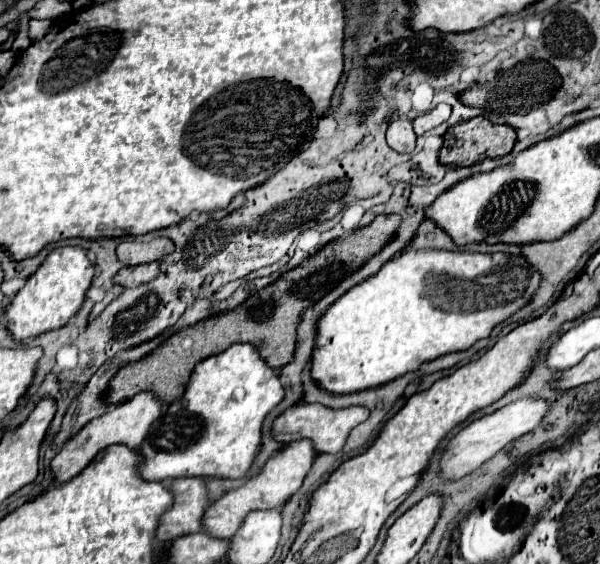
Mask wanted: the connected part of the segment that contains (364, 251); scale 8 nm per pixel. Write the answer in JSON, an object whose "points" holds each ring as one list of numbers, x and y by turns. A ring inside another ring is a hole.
{"points":[[379,215,367,227,357,229,347,237,339,237,339,239,327,243,315,255,305,259,301,265,283,273,275,283,253,293,237,309,223,311,223,313,213,315,205,321,199,321,191,327,179,329,167,341,163,341,155,351,151,351,147,357,139,359,137,363,129,363,129,365,121,367,119,373,109,383,105,401,111,405,117,405,117,403,123,403,125,399,131,399,135,393,151,391,157,395,159,401,169,405,169,403,177,401,177,397,181,397,181,393,185,393,189,375,199,361,227,349,233,343,255,345,259,355,263,357,263,361,273,369,287,365,293,359,293,351,295,351,295,337,297,337,295,331,297,331,299,313,305,307,309,307,311,303,319,301,327,291,331,291,335,285,339,285,343,281,343,277,351,275,353,271,363,267,367,259,371,259,375,253,379,253,385,247,385,243,391,241,391,237,395,235,395,229,399,225,401,225,399,215,391,215,391,217]]}

